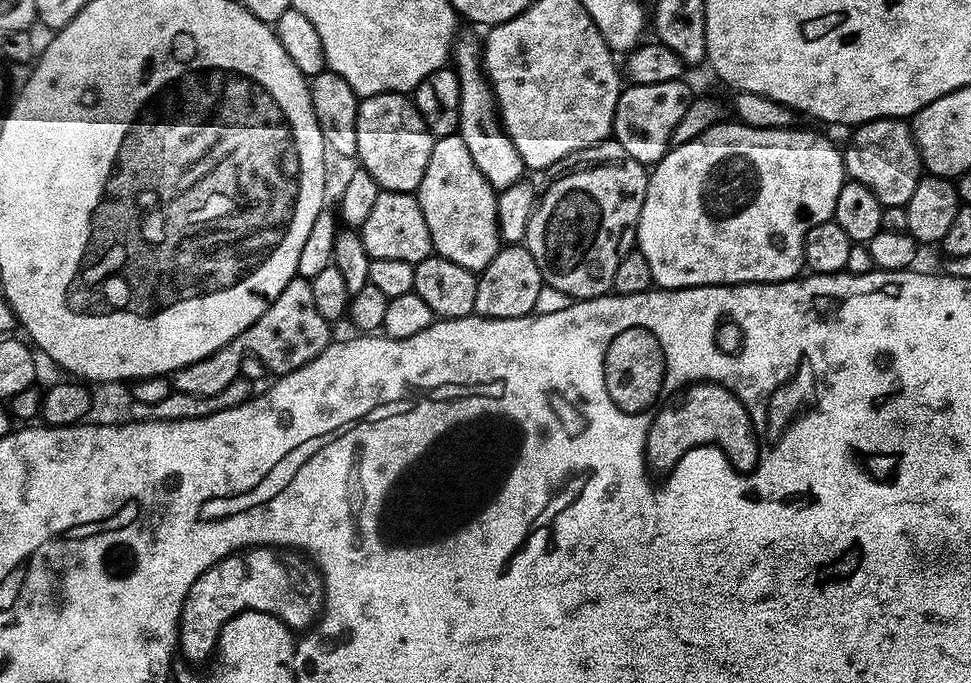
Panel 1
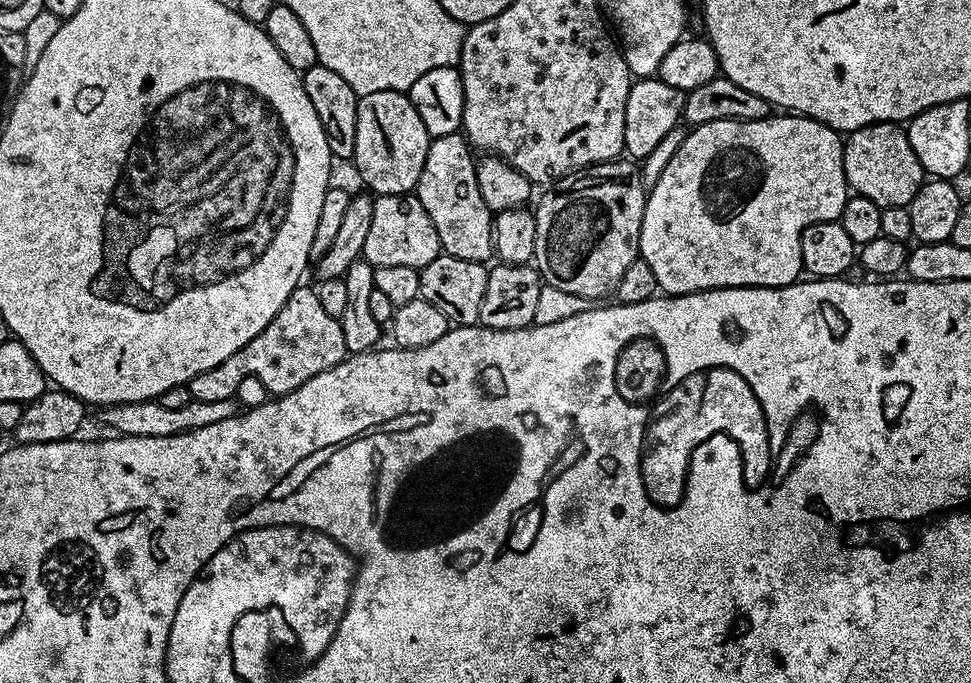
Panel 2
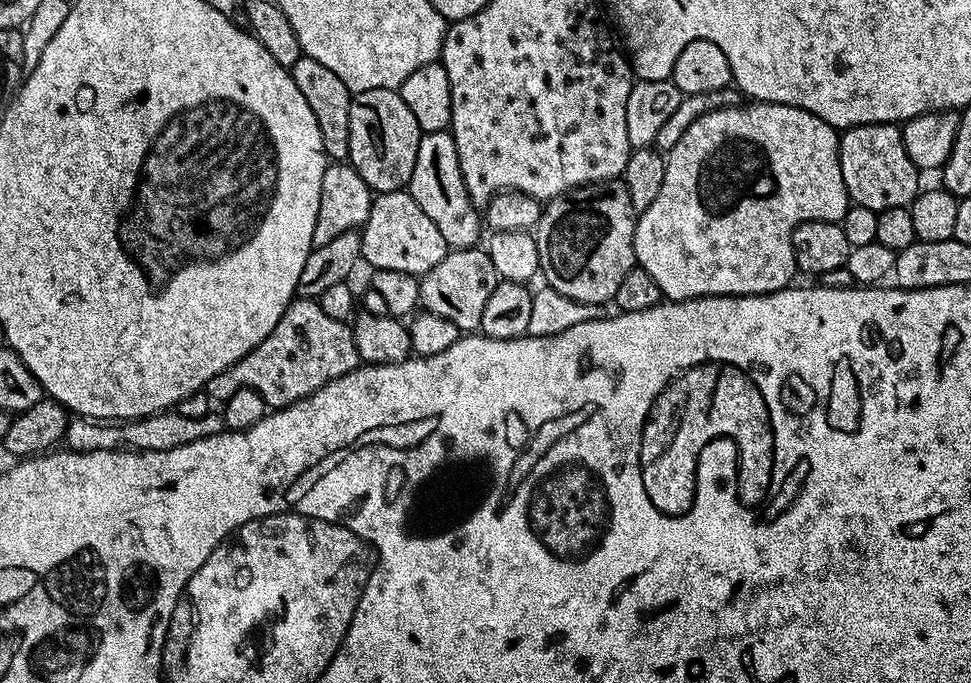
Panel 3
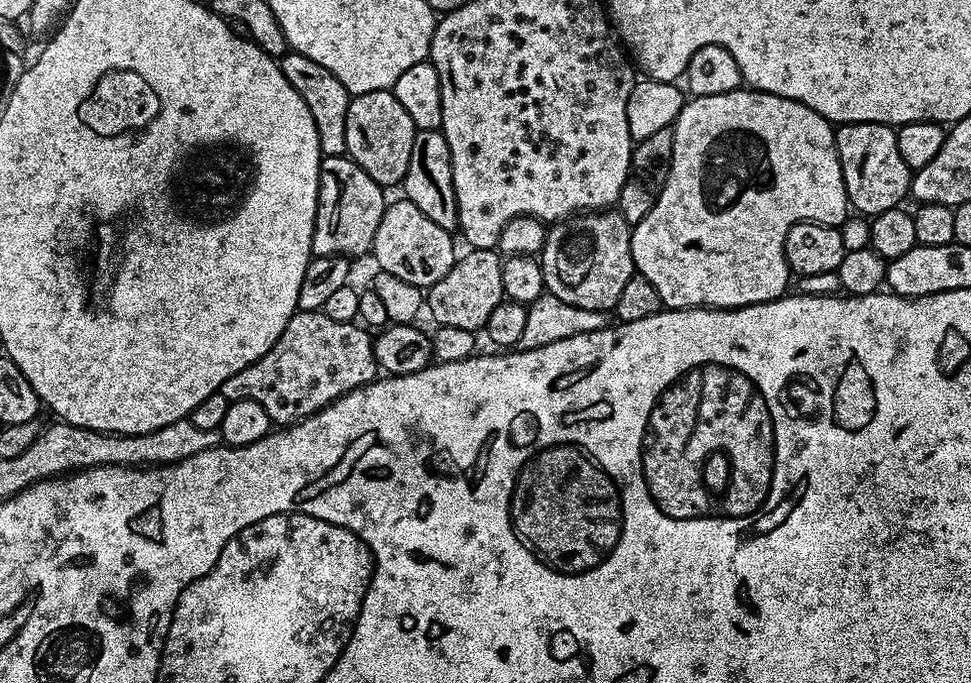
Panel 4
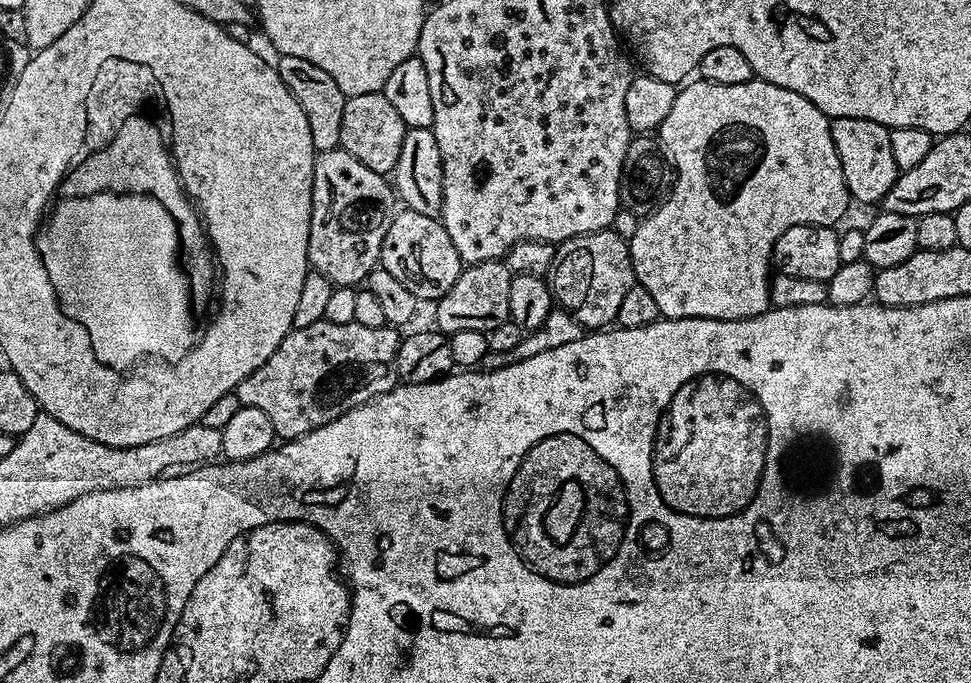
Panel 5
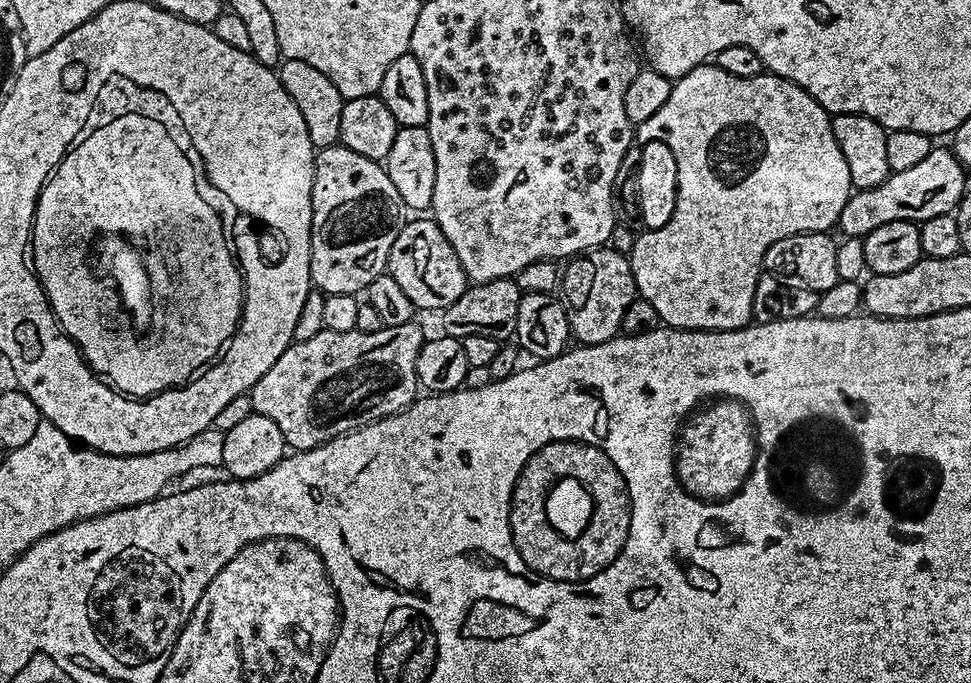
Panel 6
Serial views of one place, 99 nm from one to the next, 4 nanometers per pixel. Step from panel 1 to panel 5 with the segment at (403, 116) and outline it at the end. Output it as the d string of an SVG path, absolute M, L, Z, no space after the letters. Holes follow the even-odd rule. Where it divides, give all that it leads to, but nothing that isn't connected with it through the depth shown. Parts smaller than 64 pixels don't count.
M371 92L370 94L358 94L349 96L344 101L342 110L342 134L340 135L340 147L349 152L362 166L370 166L370 170L381 174L395 173L398 166L398 154L402 154L402 142L406 129L398 110L394 110L390 98L386 98L383 92Z

